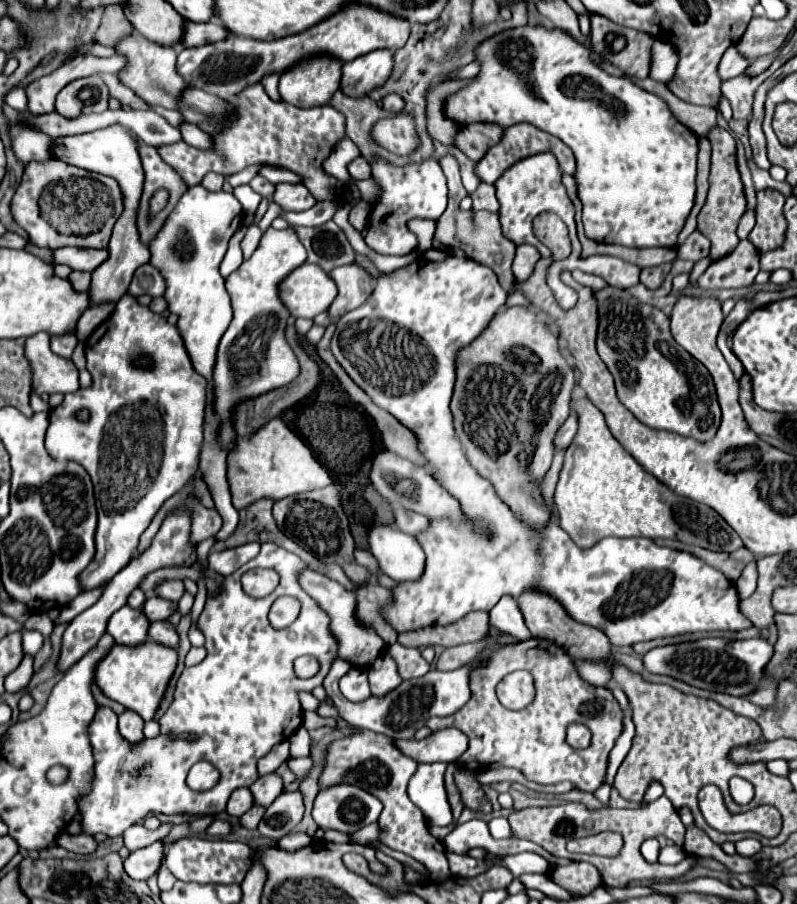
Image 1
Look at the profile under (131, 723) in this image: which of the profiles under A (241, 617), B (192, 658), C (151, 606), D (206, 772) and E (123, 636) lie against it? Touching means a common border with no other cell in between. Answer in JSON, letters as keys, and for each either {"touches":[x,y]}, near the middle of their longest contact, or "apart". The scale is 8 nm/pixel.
{"A":{"touches":[125,738]},"B":"apart","C":"apart","D":"apart","E":"apart"}

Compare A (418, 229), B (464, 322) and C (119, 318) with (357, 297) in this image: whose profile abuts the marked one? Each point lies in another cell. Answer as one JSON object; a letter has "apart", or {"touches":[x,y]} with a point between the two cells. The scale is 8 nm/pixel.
{"A":"apart","B":{"touches":[360,304]},"C":"apart"}

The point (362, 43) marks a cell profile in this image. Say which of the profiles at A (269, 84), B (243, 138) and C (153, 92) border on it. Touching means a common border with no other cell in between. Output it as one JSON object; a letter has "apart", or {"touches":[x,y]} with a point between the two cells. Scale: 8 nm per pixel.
{"A":{"touches":[269,73]},"B":{"touches":[244,88]},"C":{"touches":[176,60]}}

